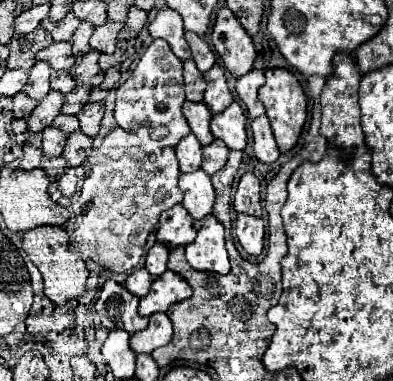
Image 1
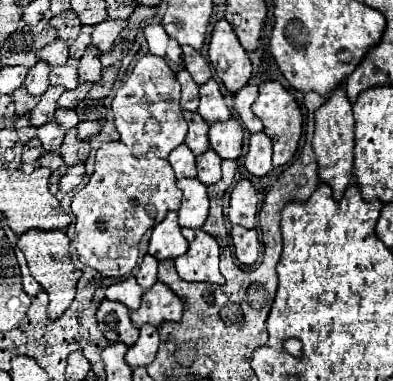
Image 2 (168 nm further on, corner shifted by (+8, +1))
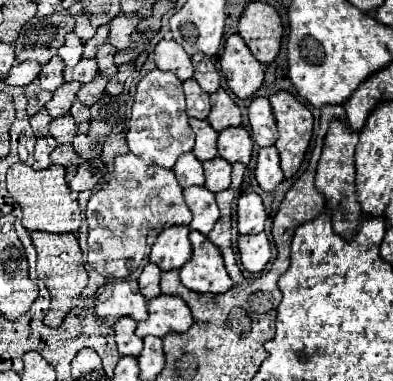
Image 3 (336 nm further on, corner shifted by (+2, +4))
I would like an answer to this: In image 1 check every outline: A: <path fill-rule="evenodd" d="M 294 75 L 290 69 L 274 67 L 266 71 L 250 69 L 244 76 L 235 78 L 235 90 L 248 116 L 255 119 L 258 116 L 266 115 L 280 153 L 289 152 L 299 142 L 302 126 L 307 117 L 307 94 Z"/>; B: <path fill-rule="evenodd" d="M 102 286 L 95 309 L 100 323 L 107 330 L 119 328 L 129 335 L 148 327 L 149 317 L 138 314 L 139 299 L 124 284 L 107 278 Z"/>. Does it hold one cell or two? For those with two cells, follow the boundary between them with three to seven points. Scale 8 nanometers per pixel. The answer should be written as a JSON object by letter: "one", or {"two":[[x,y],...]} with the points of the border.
{"A":{"two":[[265,71],[264,82],[256,92],[259,101],[264,107],[265,114]]},"B":"one"}

